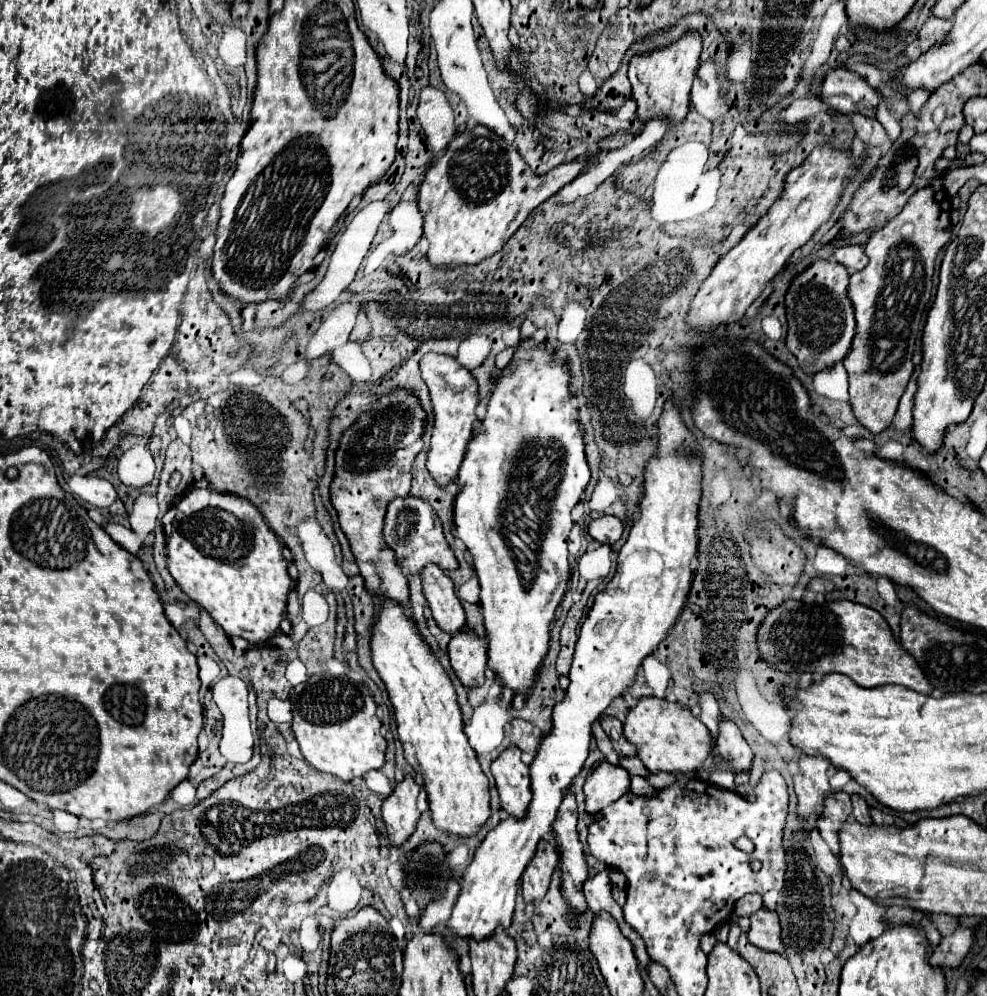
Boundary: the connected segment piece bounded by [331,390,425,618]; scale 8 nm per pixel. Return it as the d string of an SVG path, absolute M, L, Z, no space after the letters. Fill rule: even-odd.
M397 390L395 394L379 398L373 404L373 410L363 414L343 434L341 446L335 454L335 480L331 486L331 504L337 510L341 530L345 530L351 544L365 590L375 598L395 600L405 610L407 618L413 616L407 578L401 574L397 562L393 562L393 552L389 552L381 534L387 504L395 498L409 496L411 464L423 448L423 428L425 412L413 394Z

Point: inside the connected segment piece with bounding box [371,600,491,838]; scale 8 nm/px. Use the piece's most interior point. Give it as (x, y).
(430, 728)

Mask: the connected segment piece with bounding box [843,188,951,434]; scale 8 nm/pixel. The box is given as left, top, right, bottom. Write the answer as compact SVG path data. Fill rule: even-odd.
M933 188L917 190L893 220L873 232L865 246L869 264L849 280L857 334L853 338L853 352L849 352L843 366L849 374L849 404L853 414L873 434L891 426L897 404L913 374L911 358L931 298L935 260L939 250L951 240L951 210L945 200L949 198L941 196L939 204ZM905 224L913 226L911 234L903 232Z

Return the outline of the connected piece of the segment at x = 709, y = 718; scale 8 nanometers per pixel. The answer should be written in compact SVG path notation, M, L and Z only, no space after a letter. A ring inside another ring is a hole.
M703 694L699 718L707 724L707 728L709 728L709 732L711 732L711 738L713 738L713 756L717 756L717 750L715 750L717 742L715 742L715 738L717 738L717 734L719 734L721 714L719 714L719 704L717 704L717 700L713 698L713 694Z

